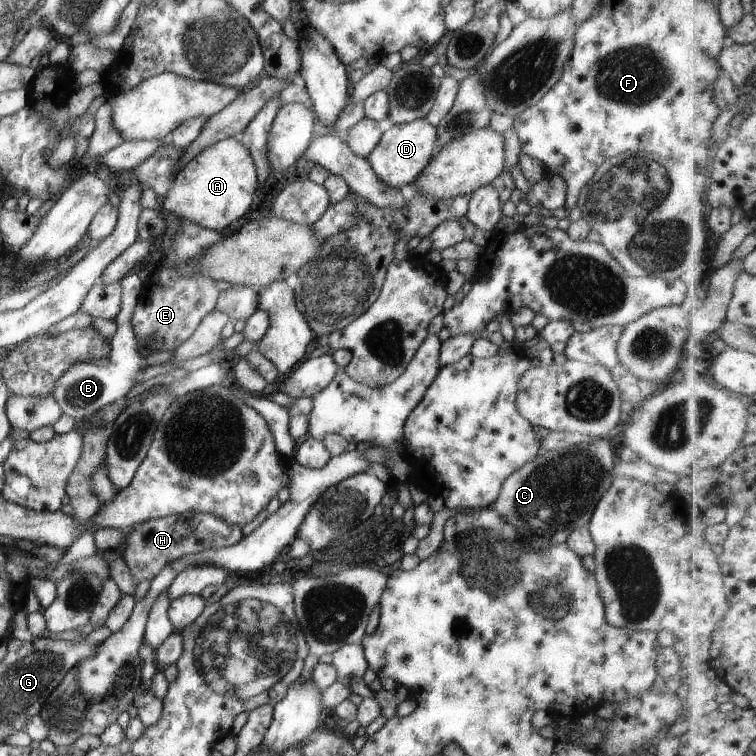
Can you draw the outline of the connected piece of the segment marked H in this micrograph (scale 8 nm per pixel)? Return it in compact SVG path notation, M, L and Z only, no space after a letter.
M261 510L251 522L241 526L227 524L225 520L221 520L213 514L191 511L175 516L150 519L139 524L135 530L129 531L127 546L123 550L122 558L131 570L133 584L137 585L141 580L151 580L165 566L165 562L169 564L175 558L201 552L207 548L229 547L237 544L241 538L253 532L267 516L267 512Z

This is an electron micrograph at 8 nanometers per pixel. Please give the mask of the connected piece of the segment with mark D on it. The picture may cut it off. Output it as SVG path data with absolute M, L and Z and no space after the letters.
M423 117L409 123L390 125L390 128L381 134L379 142L366 157L368 166L373 170L375 178L399 190L402 186L415 182L421 170L435 156L435 138L437 138L435 127L427 124Z

